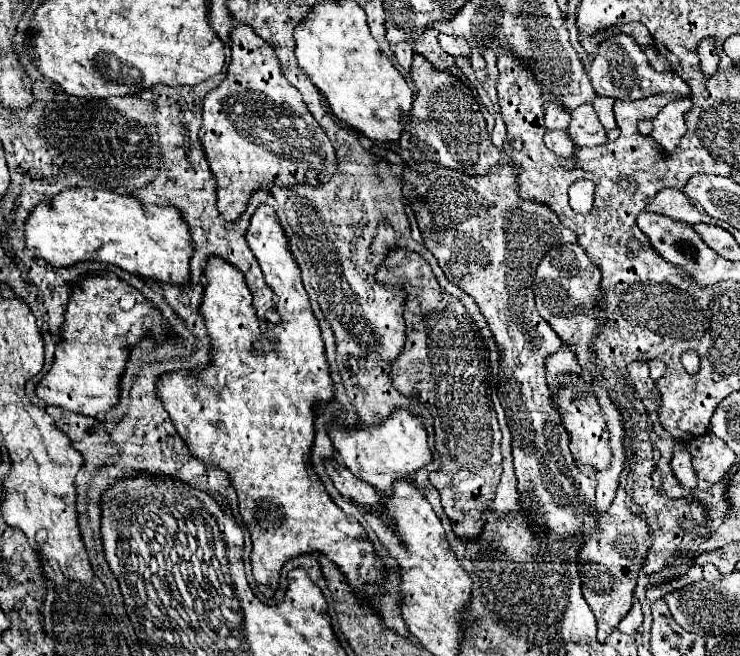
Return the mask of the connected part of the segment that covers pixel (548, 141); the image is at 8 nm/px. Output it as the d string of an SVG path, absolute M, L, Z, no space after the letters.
M564 130L546 132L544 144L548 150L552 150L556 156L560 156L560 160L564 160L564 164L568 164L568 168L572 168L572 152L576 150L576 146L570 142L570 138Z

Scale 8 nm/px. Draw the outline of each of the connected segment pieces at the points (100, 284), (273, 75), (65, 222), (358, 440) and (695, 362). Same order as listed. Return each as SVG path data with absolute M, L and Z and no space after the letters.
M114 272L88 276L74 286L66 310L64 340L58 344L54 364L38 384L36 394L50 406L96 418L118 404L120 380L130 350L142 338L152 336L154 340L164 340L168 334L170 326L160 310L134 286L122 282Z
M236 26L230 34L232 60L224 82L204 98L204 124L200 128L200 142L206 160L218 182L218 210L226 222L236 222L244 214L250 196L256 190L270 190L272 186L294 188L320 182L320 160L298 160L298 142L302 138L326 138L320 124L308 112L300 92L282 76L280 62L274 48L262 42L252 28Z
M64 188L56 200L40 204L26 220L28 246L56 268L78 262L114 264L134 276L184 286L190 282L194 242L182 212L174 206L142 204L110 190Z
M396 410L388 420L372 428L344 430L332 426L330 430L334 448L344 466L360 480L370 484L382 496L392 496L392 484L396 480L410 480L416 470L432 462L432 452L428 448L428 434L418 416L406 410Z
M694 350L682 352L680 362L682 362L682 366L684 366L684 370L686 370L688 374L692 374L692 376L698 374L698 370L700 370L700 356L698 356Z

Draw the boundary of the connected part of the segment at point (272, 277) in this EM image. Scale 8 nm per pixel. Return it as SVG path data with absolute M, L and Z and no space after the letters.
M264 204L254 212L248 228L248 244L264 272L266 284L280 298L280 306L276 306L280 324L274 326L270 322L256 320L256 312L252 312L252 296L240 276L240 270L232 268L232 264L224 264L224 260L208 260L200 312L206 318L214 362L198 376L184 376L184 372L162 376L158 384L160 400L190 454L228 474L238 494L240 516L252 538L252 574L264 598L274 598L274 592L280 586L280 570L288 560L306 552L318 552L340 568L348 586L356 596L360 596L360 600L372 602L374 596L366 594L366 588L380 586L388 568L384 562L376 560L374 546L360 522L354 516L344 514L332 502L320 476L312 468L310 452L314 446L316 406L334 400L334 382L330 378L320 326L312 314L308 294L300 280L300 268L290 252L288 238L278 224L278 216L270 206Z

